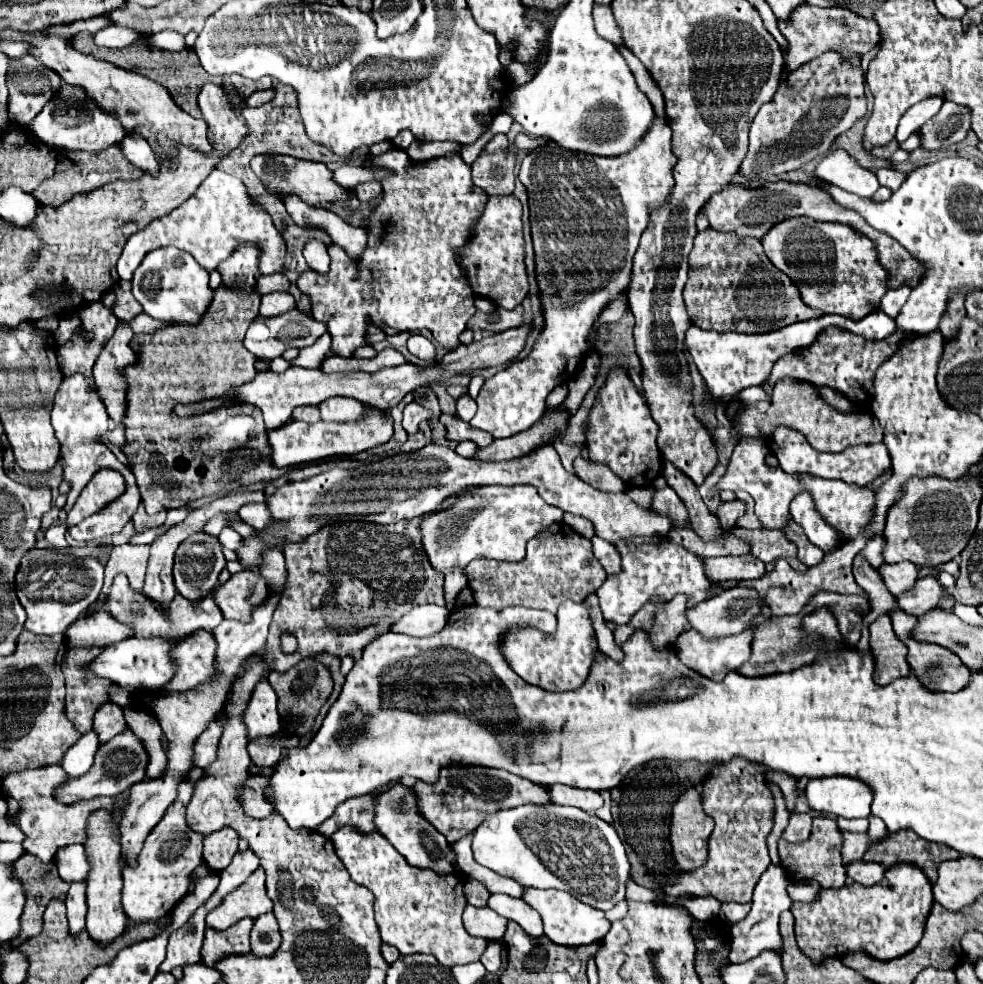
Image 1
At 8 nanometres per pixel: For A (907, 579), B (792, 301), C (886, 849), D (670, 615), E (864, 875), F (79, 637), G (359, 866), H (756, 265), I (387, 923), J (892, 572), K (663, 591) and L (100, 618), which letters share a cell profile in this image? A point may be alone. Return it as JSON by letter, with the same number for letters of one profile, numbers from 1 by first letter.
{"A":1,"B":2,"C":3,"D":4,"E":5,"F":6,"G":7,"H":2,"I":7,"J":1,"K":8,"L":6}

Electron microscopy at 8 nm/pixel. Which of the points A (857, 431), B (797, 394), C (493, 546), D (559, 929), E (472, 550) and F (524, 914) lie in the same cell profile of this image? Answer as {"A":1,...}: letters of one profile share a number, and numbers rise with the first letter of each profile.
{"A":1,"B":1,"C":2,"D":3,"E":2,"F":4}

